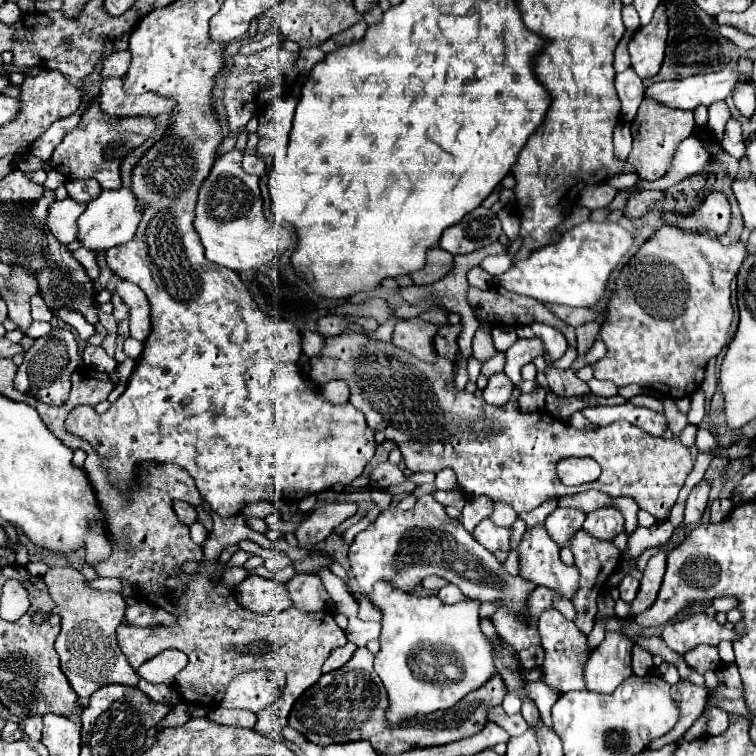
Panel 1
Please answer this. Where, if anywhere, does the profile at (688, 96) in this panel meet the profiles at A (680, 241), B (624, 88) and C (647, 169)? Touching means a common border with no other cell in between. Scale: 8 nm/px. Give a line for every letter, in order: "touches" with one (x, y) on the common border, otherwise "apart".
A: apart
B: touches (643, 91)
C: touches (666, 106)

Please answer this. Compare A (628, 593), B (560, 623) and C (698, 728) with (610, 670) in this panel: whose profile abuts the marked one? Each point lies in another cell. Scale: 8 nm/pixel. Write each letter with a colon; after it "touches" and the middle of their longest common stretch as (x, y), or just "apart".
A: apart
B: touches (584, 671)
C: apart

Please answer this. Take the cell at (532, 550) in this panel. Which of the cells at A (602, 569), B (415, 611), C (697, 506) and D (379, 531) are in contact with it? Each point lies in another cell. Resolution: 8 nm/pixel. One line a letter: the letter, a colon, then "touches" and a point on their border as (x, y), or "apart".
A: touches (578, 580)
B: apart
C: apart
D: touches (528, 579)

